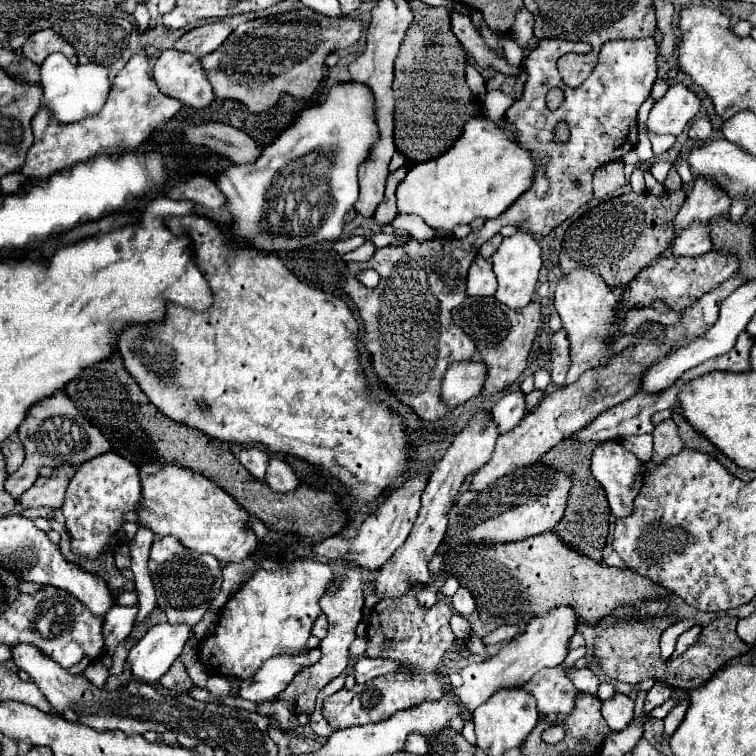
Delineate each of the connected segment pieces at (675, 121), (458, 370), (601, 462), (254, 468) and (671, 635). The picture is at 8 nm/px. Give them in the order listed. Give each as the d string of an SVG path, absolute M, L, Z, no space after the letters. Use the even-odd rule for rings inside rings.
M681 82L671 84L667 94L661 100L657 100L655 106L651 108L647 128L655 134L677 136L699 112L699 106L701 106L701 100L691 88L687 88Z
M475 358L469 362L459 362L455 366L449 366L443 378L443 400L453 408L469 398L477 396L483 390L487 378L487 364Z
M603 442L591 454L591 472L603 486L611 512L617 518L629 516L633 508L633 498L641 486L639 468L639 458L621 442Z
M247 448L239 454L239 462L253 474L257 480L265 480L269 456L261 448Z
M688 618L664 630L660 640L661 655L664 659L668 659L672 656L679 636L691 629L694 625L694 620Z

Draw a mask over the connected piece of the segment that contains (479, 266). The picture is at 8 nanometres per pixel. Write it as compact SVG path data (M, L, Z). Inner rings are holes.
M477 256L469 268L467 294L469 296L493 296L495 290L497 290L497 278L491 268L491 262Z

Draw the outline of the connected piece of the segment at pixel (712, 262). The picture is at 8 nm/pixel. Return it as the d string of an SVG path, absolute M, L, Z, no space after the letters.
M709 252L699 258L673 258L673 256L661 258L659 262L641 270L635 276L635 280L631 280L631 284L625 290L623 302L627 308L643 308L643 306L651 306L651 302L659 298L665 300L671 306L671 310L683 312L685 308L689 308L689 304L699 300L703 294L711 292L721 282L731 278L737 266L739 262L735 256L727 256L721 252Z

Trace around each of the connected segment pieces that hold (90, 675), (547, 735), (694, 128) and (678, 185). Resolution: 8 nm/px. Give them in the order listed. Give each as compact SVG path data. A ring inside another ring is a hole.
M98 662L89 665L84 672L84 676L89 682L102 689L110 674L107 668Z
M551 726L549 730L545 730L545 732L543 732L543 740L545 740L545 742L549 742L549 744L557 744L563 736L565 736L563 726Z
M701 118L701 120L695 120L689 128L689 138L693 140L705 140L711 136L711 122Z
M672 167L671 170L669 171L669 174L664 182L664 185L665 188L670 192L682 189L683 183L681 177L676 172L674 167Z

